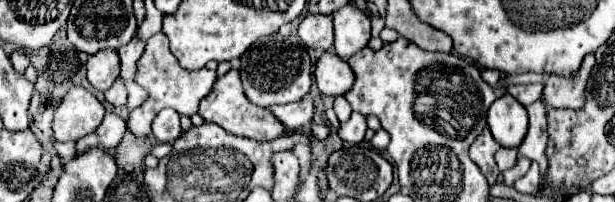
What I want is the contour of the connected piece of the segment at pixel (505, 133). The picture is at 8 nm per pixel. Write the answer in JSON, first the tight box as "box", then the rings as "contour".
{"box":[487,93,527,147],"contour":[[[509,93],[497,97],[487,111],[487,125],[503,147],[519,147],[527,133],[527,111]]]}

